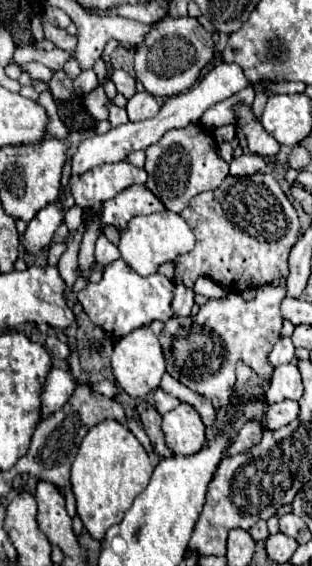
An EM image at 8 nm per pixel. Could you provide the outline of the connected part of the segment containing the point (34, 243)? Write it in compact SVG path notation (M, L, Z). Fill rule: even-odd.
M65 192L65 202L53 202L47 208L43 208L29 224L23 234L23 244L31 254L39 254L43 248L49 246L55 230L63 224L67 208L75 206L75 200L71 192Z

